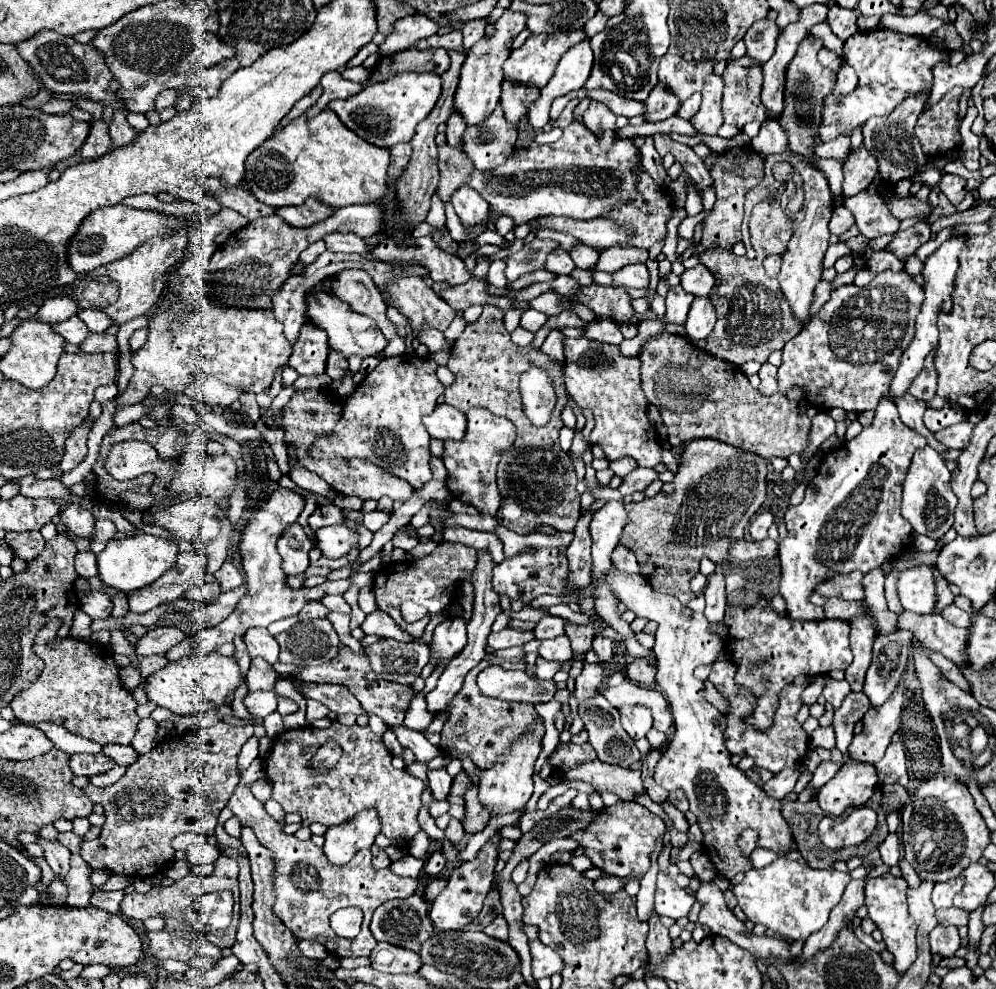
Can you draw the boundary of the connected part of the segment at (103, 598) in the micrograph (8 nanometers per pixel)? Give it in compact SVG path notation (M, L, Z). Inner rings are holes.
M91 592L91 596L81 598L81 610L91 618L109 618L113 602L103 592Z

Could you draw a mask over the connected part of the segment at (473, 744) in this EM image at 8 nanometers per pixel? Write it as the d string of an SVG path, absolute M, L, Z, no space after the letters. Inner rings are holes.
M487 656L481 664L477 664L463 682L463 688L457 692L455 700L451 700L449 704L449 718L443 726L441 732L441 750L445 754L449 754L451 758L455 758L457 754L467 754L481 770L491 768L493 760L497 760L497 756L501 756L501 750L505 750L521 732L525 732L525 728L529 724L533 724L533 718L537 716L535 708L531 704L523 704L523 702L505 702L499 698L491 698L481 694L479 686L477 686L477 676L481 670L489 668L489 666L501 666L501 668L523 668L525 664L521 660L503 660L497 656Z

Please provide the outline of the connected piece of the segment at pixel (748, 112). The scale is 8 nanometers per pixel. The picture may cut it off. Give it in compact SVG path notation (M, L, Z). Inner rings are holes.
M749 58L729 62L723 72L723 116L725 122L719 128L721 138L735 138L743 124L755 120L765 122L765 108L761 108L761 68L749 64Z

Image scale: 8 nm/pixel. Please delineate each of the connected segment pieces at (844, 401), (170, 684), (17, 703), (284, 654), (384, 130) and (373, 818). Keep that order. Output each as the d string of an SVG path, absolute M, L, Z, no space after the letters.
M885 270L885 272L881 272L881 274L877 274L877 278L867 286L867 290L861 290L861 288L857 288L857 286L841 286L841 288L837 288L837 290L833 290L831 292L831 298L823 304L823 308L813 316L813 320L793 338L793 340L789 340L787 344L785 344L785 348L783 348L783 364L779 366L779 374L777 374L777 378L779 378L779 388L781 388L781 392L787 392L789 388L801 388L803 392L805 392L805 398L807 398L807 402L809 404L813 404L813 406L817 406L817 408L823 408L823 410L829 410L829 408L843 408L845 412L857 412L857 414L861 414L861 412L865 412L865 410L875 410L877 408L877 404L879 404L879 400L883 400L885 396L889 396L891 392L891 380L893 380L893 376L895 376L895 372L897 372L897 366L899 366L899 358L903 356L903 352L905 352L905 348L911 344L911 340L913 340L913 336L915 336L915 318L917 318L917 312L921 310L921 302L925 300L925 294L923 294L923 290L921 290L921 286L917 286L915 282L913 282L913 278L903 270L903 272L891 272L891 270Z
M199 652L177 662L167 662L163 670L157 670L149 676L145 694L157 706L171 710L173 714L199 714L209 712L215 706L225 704L225 696L233 694L233 690L243 682L243 676L237 668L237 660L231 656L221 656L217 652Z
M47 618L45 622L47 624L37 632L37 638L33 642L33 652L45 662L45 668L43 668L41 676L37 678L37 682L31 684L31 688L19 692L13 698L11 708L13 708L15 716L21 722L51 722L51 724L63 726L71 734L99 742L101 746L131 744L135 730L137 730L137 722L139 722L139 716L135 714L137 702L135 702L133 694L123 688L123 684L119 680L119 668L115 666L111 652L105 650L103 654L99 654L99 644L75 640L75 638L65 638L65 640L61 640L61 644L55 644L53 648L45 648L45 642L57 634L61 620L59 618Z
M301 620L275 636L281 646L279 662L295 666L319 666L339 652L339 636L329 620Z
M401 72L399 76L391 76L383 82L365 86L359 94L329 102L329 108L339 116L339 120L361 136L365 142L391 148L399 142L411 142L415 134L415 126L427 118L441 96L441 78L431 72Z
M375 810L357 812L345 824L331 826L325 834L325 856L331 864L347 864L355 852L369 848L381 832L381 820Z

